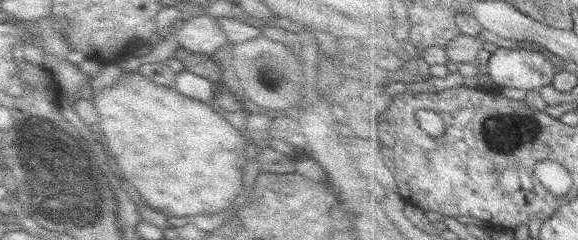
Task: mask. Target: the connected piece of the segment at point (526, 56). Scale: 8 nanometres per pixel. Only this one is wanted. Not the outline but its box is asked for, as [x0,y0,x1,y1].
[488,47,559,92]

